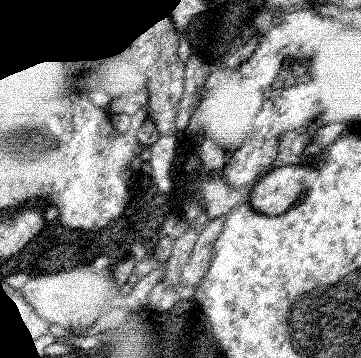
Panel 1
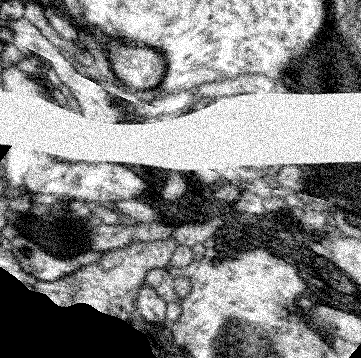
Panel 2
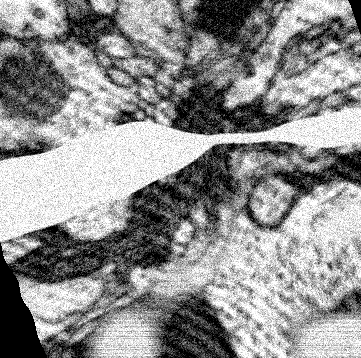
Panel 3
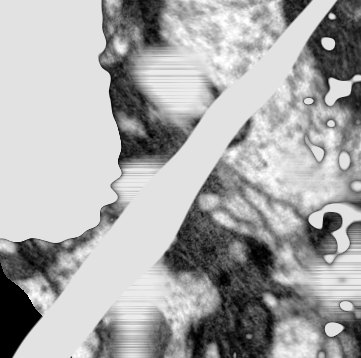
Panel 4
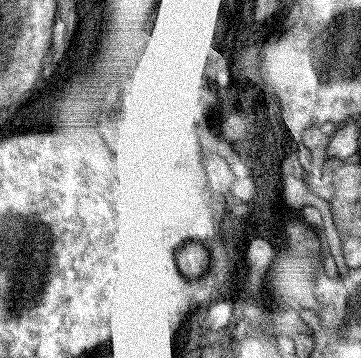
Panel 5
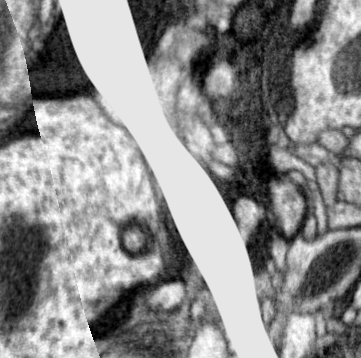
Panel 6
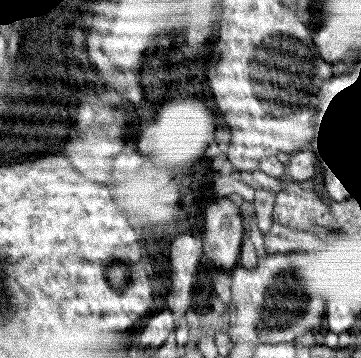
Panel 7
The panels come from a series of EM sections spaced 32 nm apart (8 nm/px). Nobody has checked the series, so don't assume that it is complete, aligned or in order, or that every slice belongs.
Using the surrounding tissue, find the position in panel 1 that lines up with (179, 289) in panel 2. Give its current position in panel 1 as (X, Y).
(119, 114)

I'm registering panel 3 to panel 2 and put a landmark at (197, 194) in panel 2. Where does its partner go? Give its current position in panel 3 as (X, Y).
(202, 185)

